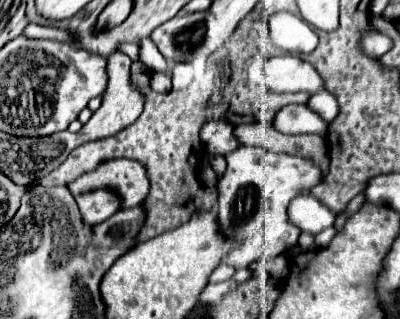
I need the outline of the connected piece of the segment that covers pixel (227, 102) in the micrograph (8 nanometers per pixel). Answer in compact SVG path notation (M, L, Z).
M141 62L131 67L131 80L139 91L145 94L143 114L125 130L115 136L87 142L79 146L69 158L51 174L51 186L67 186L77 176L91 172L105 160L113 158L133 158L151 168L153 190L145 198L147 224L143 226L137 242L159 236L171 228L181 226L195 210L211 210L217 202L217 192L203 188L197 178L197 166L193 154L199 154L199 130L209 120L227 120L231 122L231 96L223 96L217 106L209 106L209 98L216 91L215 86L197 84L189 90L171 90L167 94L155 94L150 88L151 72Z

